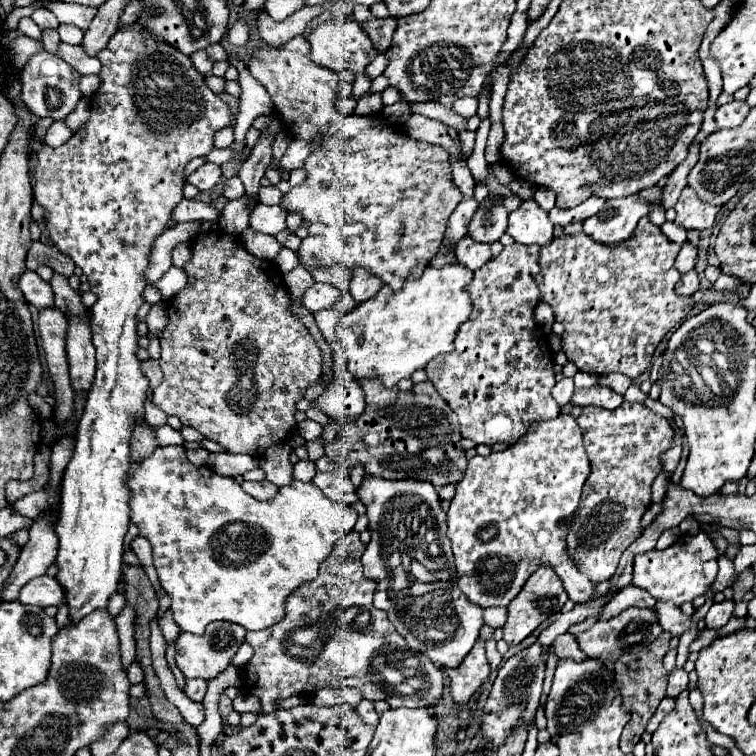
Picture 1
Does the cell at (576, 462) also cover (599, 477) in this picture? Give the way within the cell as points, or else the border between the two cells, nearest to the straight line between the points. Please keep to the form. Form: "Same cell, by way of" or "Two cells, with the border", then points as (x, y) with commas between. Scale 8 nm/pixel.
Two cells, with the border (578, 423), (578, 426), (582, 429), (583, 443), (588, 460), (590, 461), (591, 472), (582, 488), (581, 500), (577, 510)

